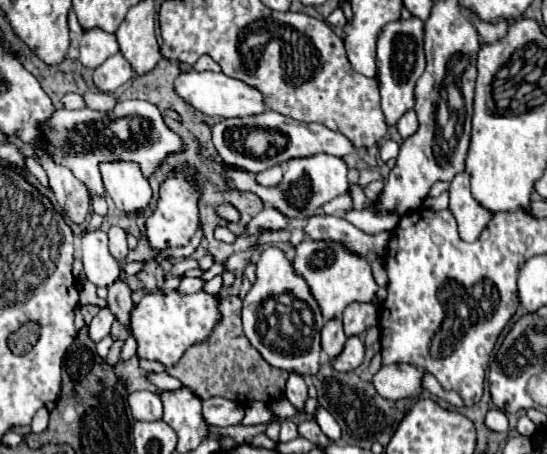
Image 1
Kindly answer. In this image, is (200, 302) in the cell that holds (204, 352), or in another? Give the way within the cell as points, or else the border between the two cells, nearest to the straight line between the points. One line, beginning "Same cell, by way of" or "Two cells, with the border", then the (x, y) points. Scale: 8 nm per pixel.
Two cells, with the border (179, 362), (189, 347), (196, 345), (198, 342), (207, 341), (209, 335), (213, 332), (213, 327), (220, 323), (220, 308), (217, 307), (220, 298)

